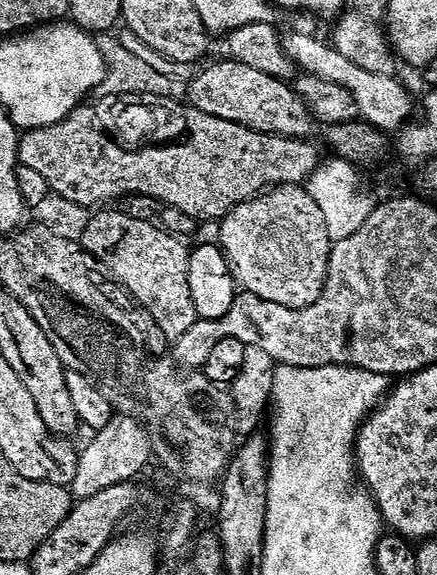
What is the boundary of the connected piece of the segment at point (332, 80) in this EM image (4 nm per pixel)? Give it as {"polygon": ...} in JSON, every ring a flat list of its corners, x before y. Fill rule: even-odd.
{"polygon":[[295,31,284,37,284,48,294,61,299,70,302,69,311,78,319,81,327,81,332,85,339,85,348,90,354,106,358,109,358,117,365,124,374,126,375,129,386,135,394,135,401,130,415,116,416,101,410,98,410,93,398,81,393,81,393,76,384,73,373,73,364,71,356,63,352,63,333,44,317,41,317,36],[414,113,414,114,413,114],[391,133,391,134,390,134]]}

